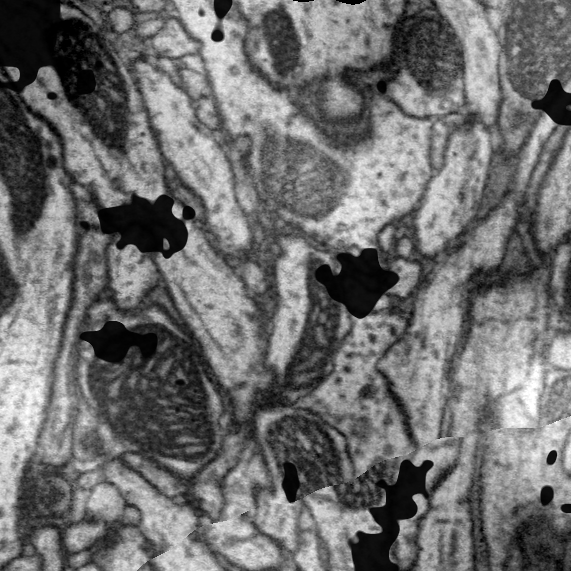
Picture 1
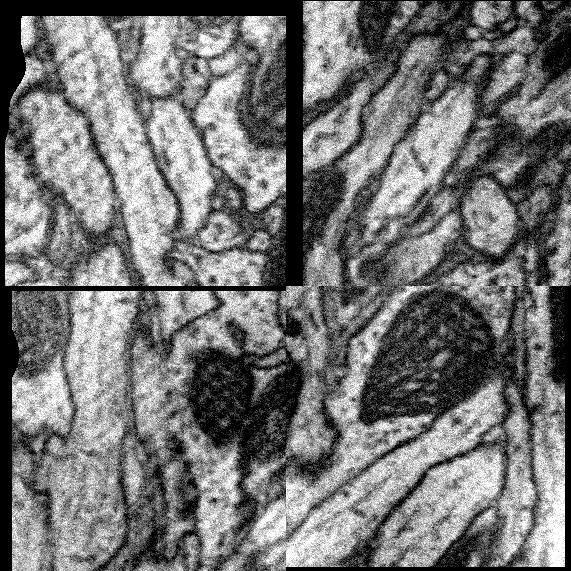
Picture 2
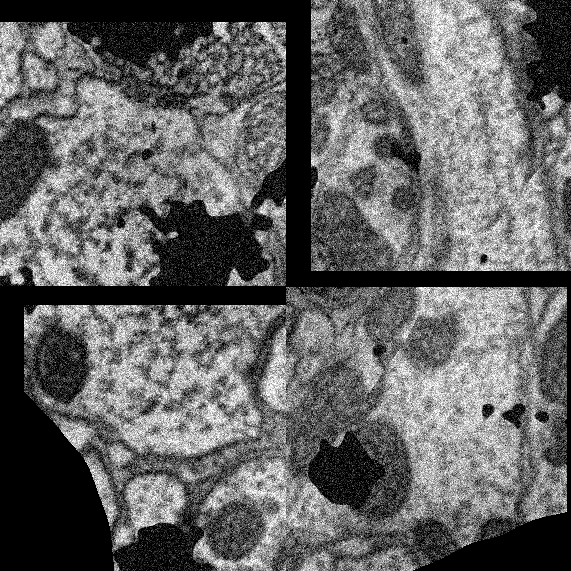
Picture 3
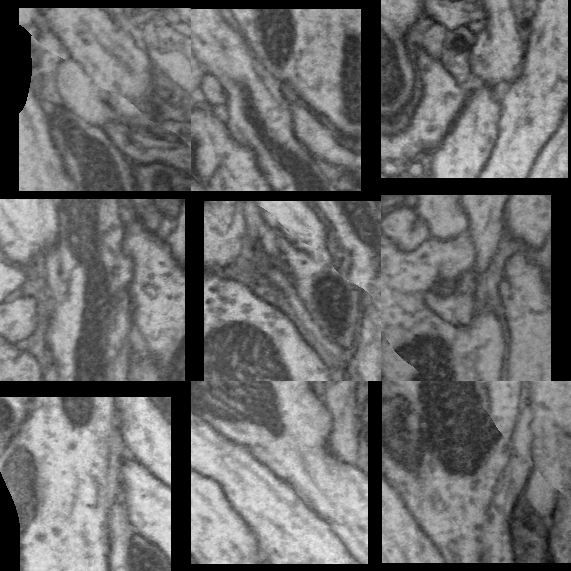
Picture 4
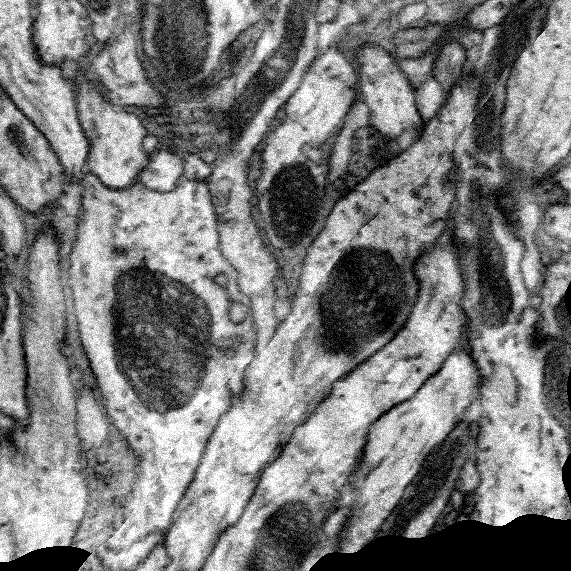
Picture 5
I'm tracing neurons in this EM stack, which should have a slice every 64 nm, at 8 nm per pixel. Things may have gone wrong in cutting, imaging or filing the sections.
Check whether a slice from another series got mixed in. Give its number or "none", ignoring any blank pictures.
3

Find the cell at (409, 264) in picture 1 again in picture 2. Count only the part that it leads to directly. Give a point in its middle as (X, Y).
(221, 233)

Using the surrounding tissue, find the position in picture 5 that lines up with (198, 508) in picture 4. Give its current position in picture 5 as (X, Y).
(394, 441)

